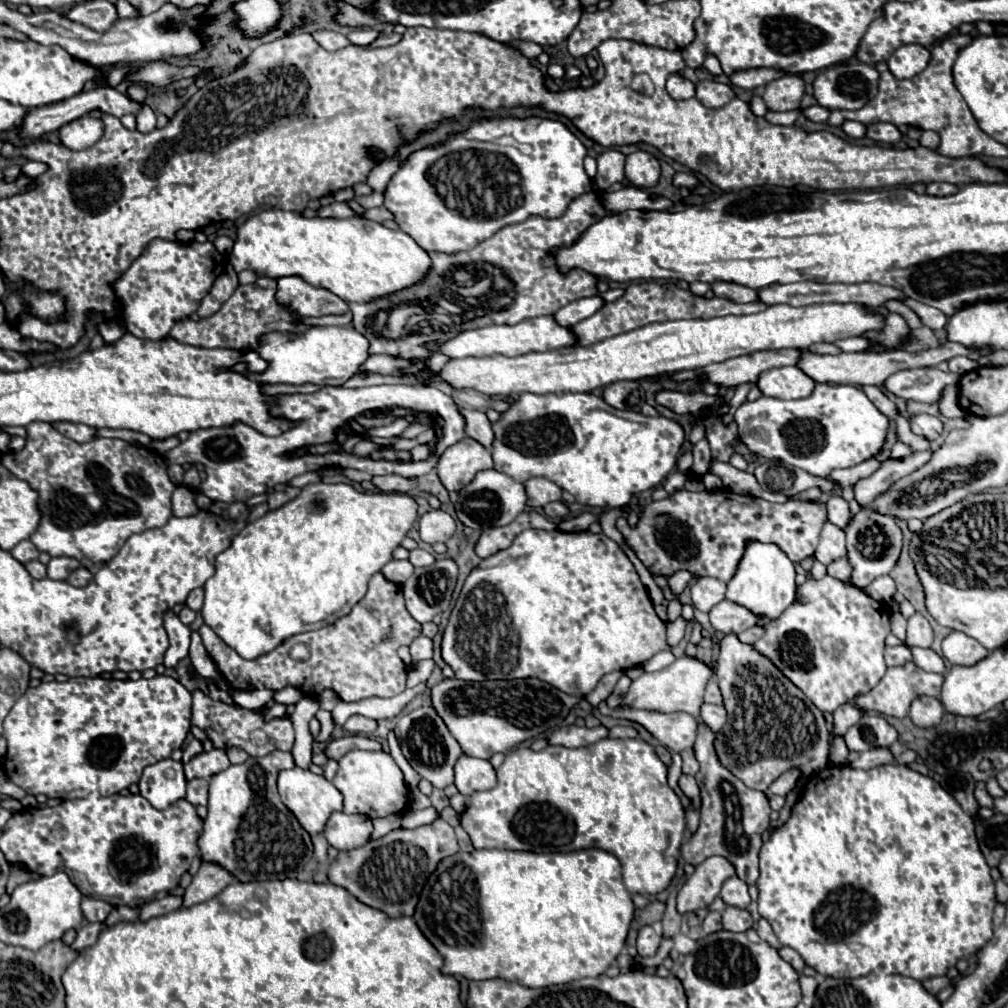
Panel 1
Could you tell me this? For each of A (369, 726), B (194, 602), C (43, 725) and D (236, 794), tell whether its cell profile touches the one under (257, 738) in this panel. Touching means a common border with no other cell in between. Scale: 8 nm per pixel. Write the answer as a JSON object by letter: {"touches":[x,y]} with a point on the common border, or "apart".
{"A":"apart","B":"apart","C":{"touches":[191,708]},"D":{"touches":[270,753]}}

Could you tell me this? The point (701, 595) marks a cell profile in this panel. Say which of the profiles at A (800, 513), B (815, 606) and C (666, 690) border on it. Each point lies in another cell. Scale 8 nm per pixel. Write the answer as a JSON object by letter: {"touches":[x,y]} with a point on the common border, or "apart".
{"A":{"touches":[711,577]},"B":"apart","C":"apart"}

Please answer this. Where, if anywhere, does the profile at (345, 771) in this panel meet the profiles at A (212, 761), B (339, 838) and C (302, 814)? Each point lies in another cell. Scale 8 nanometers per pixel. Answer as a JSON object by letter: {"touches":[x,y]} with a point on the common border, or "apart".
{"A":"apart","B":{"touches":[357,813]},"C":{"touches":[340,793]}}

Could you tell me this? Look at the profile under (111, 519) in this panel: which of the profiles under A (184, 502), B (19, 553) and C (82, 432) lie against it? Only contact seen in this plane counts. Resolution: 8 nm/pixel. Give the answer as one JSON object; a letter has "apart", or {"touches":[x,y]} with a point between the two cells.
{"A":{"touches":[171,500]},"B":{"touches":[34,545]},"C":{"touches":[69,437]}}

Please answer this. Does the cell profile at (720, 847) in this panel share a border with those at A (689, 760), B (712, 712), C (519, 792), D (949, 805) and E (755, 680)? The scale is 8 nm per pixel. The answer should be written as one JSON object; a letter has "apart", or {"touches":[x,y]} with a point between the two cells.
{"A":{"touches":[697,761]},"B":{"touches":[707,727]},"C":{"touches":[680,848]},"D":{"touches":[758,864]},"E":{"touches":[730,771]}}

